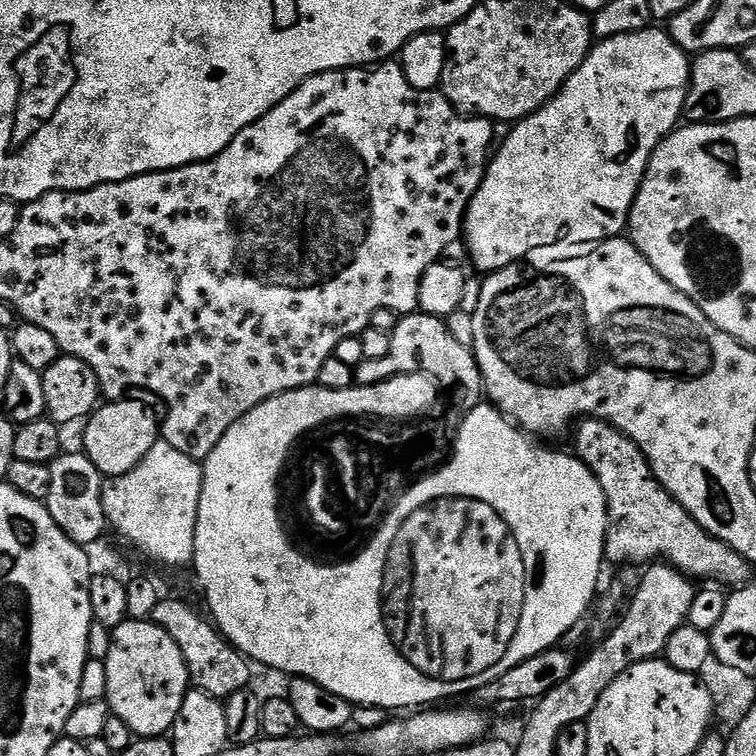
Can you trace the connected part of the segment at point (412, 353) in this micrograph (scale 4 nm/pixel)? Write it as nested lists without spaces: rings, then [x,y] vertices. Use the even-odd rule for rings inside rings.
[[[417,310],[411,314],[401,315],[397,320],[400,321],[397,322],[396,328],[391,329],[390,354],[386,354],[386,358],[377,360],[361,359],[360,365],[358,363],[355,365],[356,384],[359,387],[365,388],[380,384],[389,379],[389,373],[425,368],[425,370],[436,373],[436,376],[440,376],[444,384],[457,383],[457,387],[462,387],[462,390],[469,392],[469,399],[481,395],[485,383],[477,379],[477,365],[472,364],[471,356],[464,352],[466,346],[462,346],[454,338],[447,323],[441,317],[428,316],[421,310]]]

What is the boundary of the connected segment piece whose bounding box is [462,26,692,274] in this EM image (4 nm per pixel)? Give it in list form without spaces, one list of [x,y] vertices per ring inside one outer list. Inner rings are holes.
[[[656,26],[643,28],[642,31],[634,34],[618,34],[609,40],[593,43],[592,50],[582,62],[582,66],[578,66],[578,70],[570,74],[570,78],[560,87],[560,91],[552,99],[547,100],[537,112],[530,114],[524,120],[515,121],[511,125],[512,133],[505,138],[504,145],[500,149],[497,147],[494,155],[489,159],[482,182],[468,204],[468,212],[464,216],[462,225],[462,239],[468,250],[470,264],[478,270],[476,272],[491,274],[500,268],[508,268],[511,264],[523,261],[523,256],[528,256],[539,248],[552,248],[563,240],[568,244],[595,246],[603,240],[611,240],[613,236],[621,235],[628,227],[630,210],[636,201],[640,183],[644,180],[652,152],[681,123],[691,77],[692,60],[689,53],[682,51],[667,31],[660,29],[659,32]]]

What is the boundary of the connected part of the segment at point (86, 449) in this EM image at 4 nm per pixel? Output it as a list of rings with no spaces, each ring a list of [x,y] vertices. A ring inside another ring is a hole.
[[[132,398],[101,403],[83,425],[82,451],[105,478],[121,476],[134,470],[134,466],[138,466],[138,462],[150,454],[150,446],[156,444],[162,432],[158,416],[156,420],[155,414],[142,401],[128,399]]]

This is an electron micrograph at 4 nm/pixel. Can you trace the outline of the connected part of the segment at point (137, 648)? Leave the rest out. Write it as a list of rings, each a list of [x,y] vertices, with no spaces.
[[[126,619],[111,629],[112,645],[106,666],[106,703],[111,715],[122,718],[126,726],[130,726],[133,737],[163,736],[171,733],[172,724],[178,718],[178,710],[182,710],[182,702],[190,690],[188,667],[182,658],[182,650],[178,650],[174,638],[166,634],[166,630],[153,624],[151,620]]]

